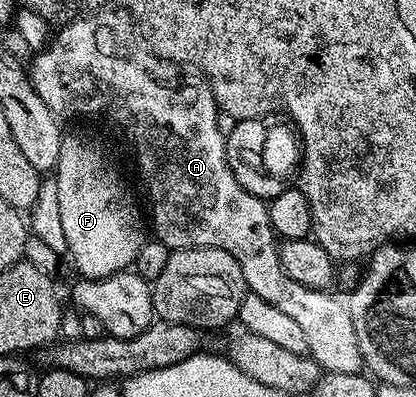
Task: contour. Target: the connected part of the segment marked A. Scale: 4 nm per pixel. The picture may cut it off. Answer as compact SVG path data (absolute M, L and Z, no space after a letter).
M78 16L69 24L63 25L62 30L53 35L52 41L47 45L46 49L39 50L33 55L32 61L28 66L28 75L31 84L35 88L35 92L40 96L41 100L48 108L57 116L63 114L103 114L110 122L115 122L120 129L126 133L126 138L130 141L130 146L134 149L134 162L138 165L138 178L142 181L142 186L146 189L146 202L150 205L150 214L148 210L148 222L154 225L153 237L159 242L163 242L169 250L191 250L197 246L211 246L212 248L220 248L224 252L228 252L236 260L236 264L240 264L240 272L244 272L244 280L246 281L247 291L256 296L260 296L260 300L268 300L268 304L280 308L280 312L292 316L292 320L296 320L303 331L304 336L308 340L309 355L318 361L323 371L331 374L357 374L363 369L362 353L356 344L356 328L352 328L352 316L350 315L350 307L345 301L337 302L333 298L333 293L325 290L313 290L304 284L300 284L296 280L292 280L284 272L284 268L278 259L279 243L276 241L274 229L270 226L270 208L263 199L252 196L252 192L248 192L244 188L240 188L240 184L236 180L236 176L232 176L232 168L228 168L228 160L226 159L226 134L224 130L218 127L218 118L220 119L220 111L214 102L213 94L206 92L197 94L194 90L177 90L174 86L165 86L162 82L157 82L136 59L130 58L130 54L126 51L126 45L130 42L130 30L118 18L86 18L87 16Z

